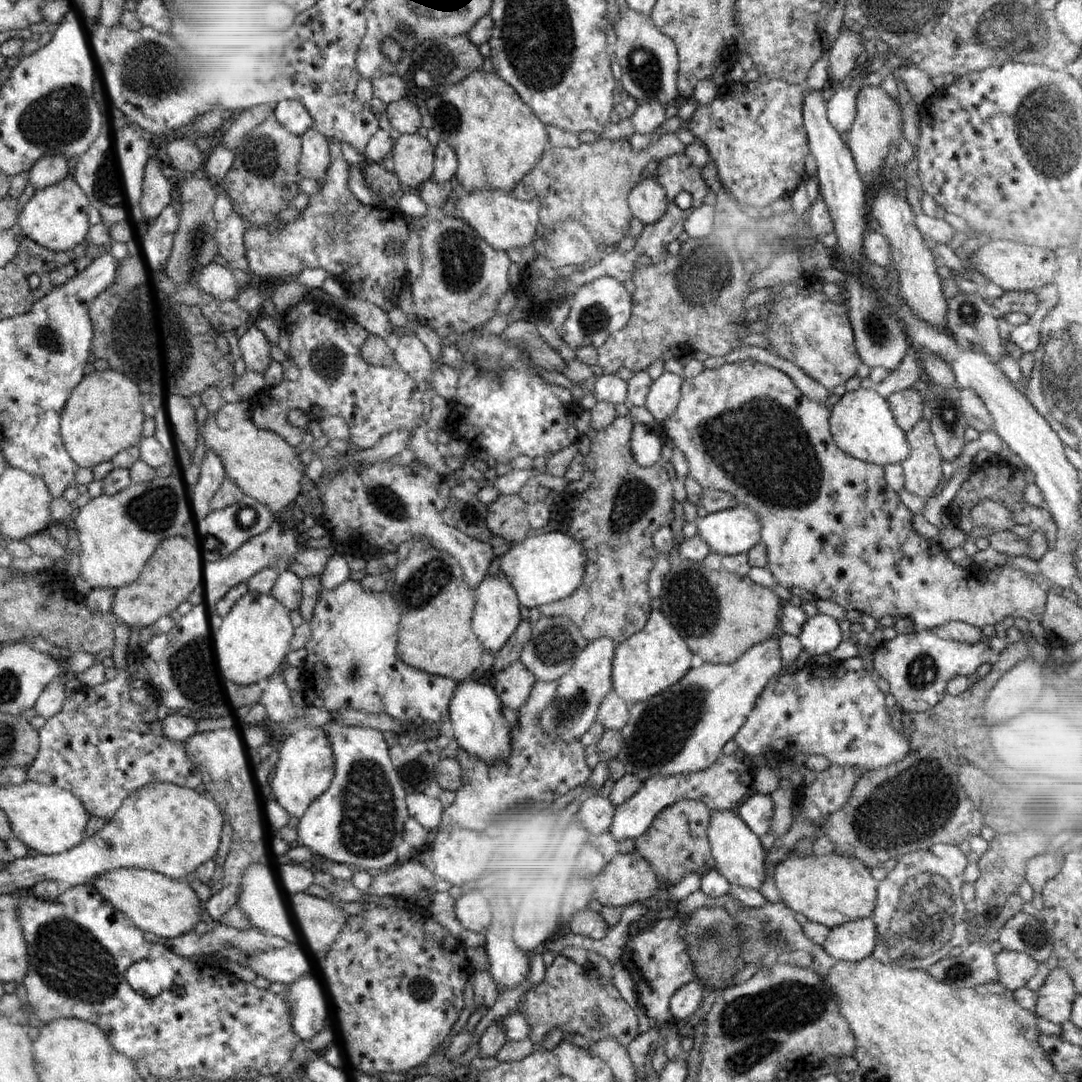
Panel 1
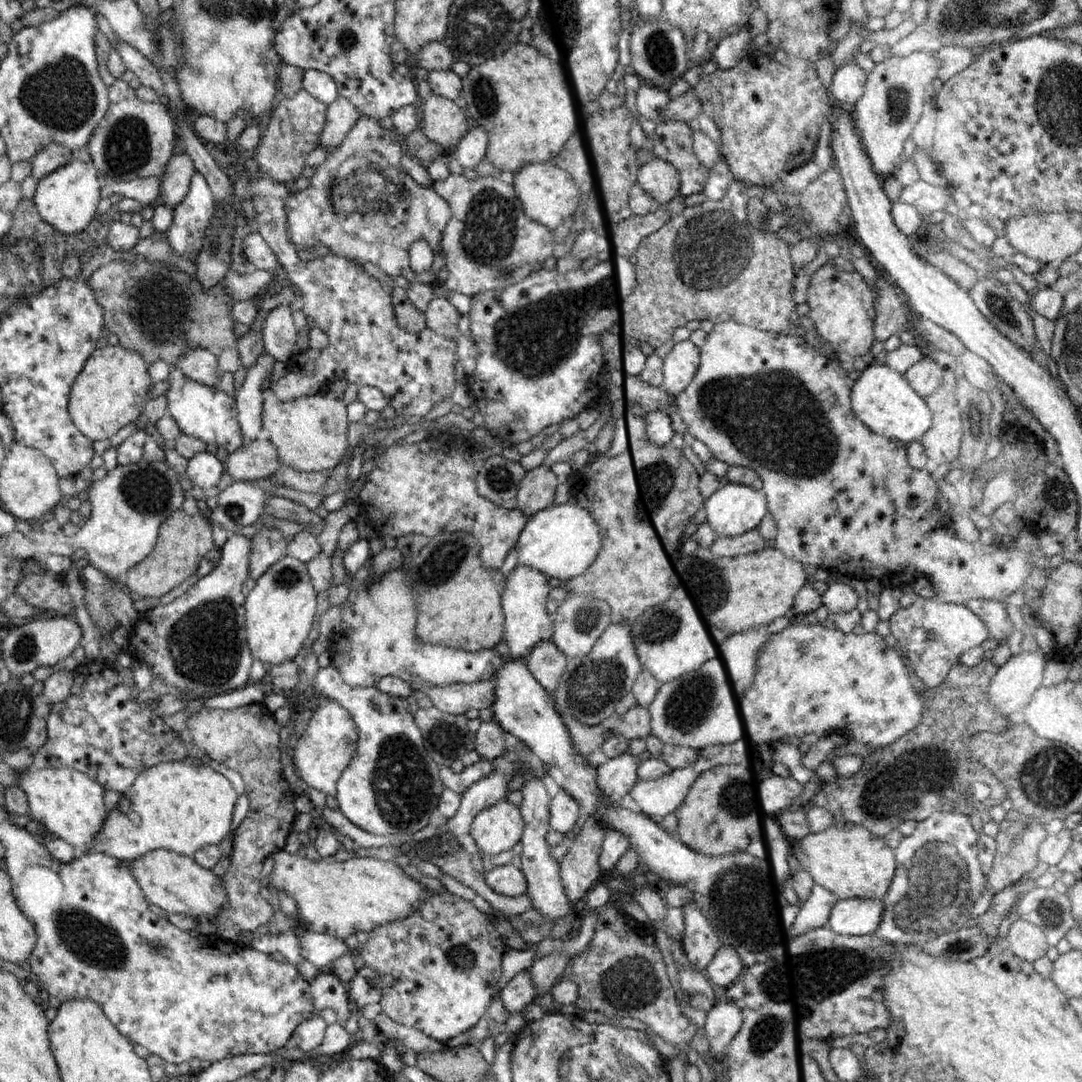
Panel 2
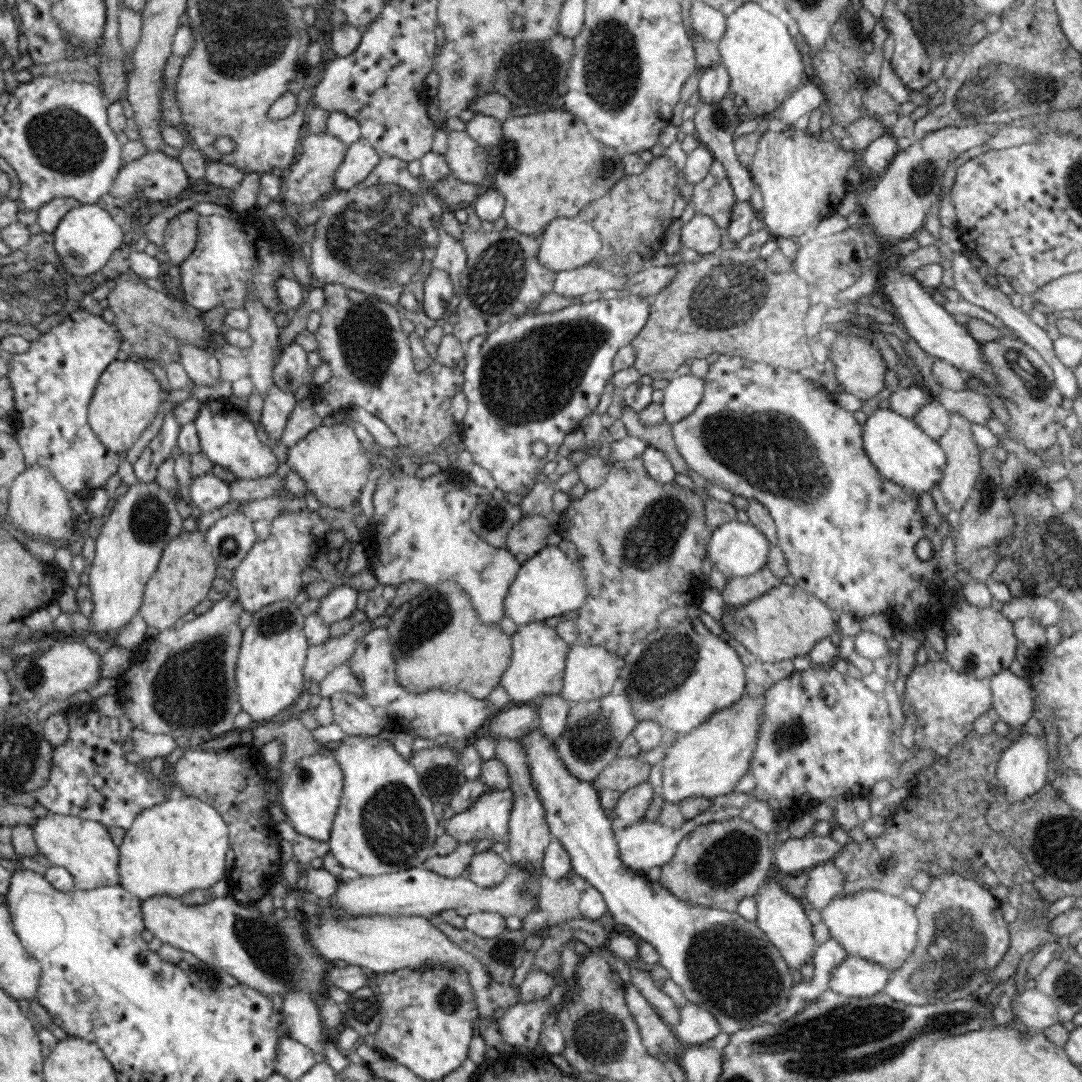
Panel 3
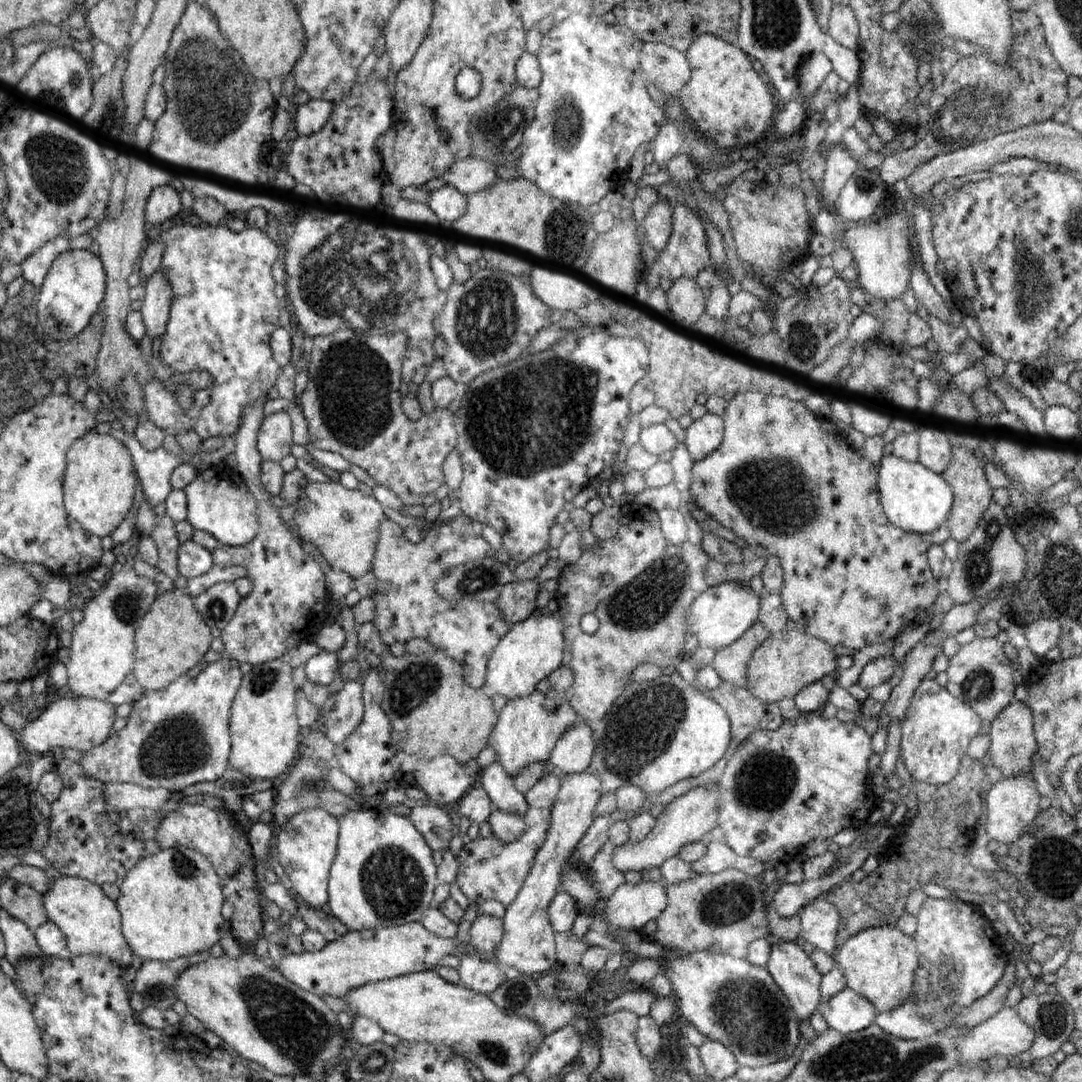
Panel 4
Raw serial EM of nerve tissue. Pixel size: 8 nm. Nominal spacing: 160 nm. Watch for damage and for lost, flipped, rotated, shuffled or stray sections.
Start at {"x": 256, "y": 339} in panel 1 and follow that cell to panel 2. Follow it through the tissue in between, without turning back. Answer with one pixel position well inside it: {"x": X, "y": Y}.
{"x": 280, "y": 331}

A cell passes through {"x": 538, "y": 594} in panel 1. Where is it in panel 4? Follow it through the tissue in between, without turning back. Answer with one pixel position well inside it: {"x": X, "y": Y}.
{"x": 534, "y": 649}

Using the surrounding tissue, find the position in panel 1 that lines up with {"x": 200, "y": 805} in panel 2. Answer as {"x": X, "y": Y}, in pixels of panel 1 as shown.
{"x": 192, "y": 829}

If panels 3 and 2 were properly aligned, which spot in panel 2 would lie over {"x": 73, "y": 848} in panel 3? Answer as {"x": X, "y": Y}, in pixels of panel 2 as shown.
{"x": 69, "y": 813}

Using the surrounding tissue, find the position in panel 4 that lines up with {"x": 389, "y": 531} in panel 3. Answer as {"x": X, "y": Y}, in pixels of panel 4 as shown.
{"x": 387, "y": 584}

